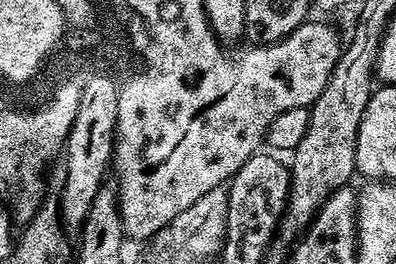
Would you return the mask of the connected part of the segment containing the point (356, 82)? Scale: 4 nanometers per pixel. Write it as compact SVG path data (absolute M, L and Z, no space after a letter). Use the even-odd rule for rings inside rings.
M360 67L352 68L342 93L336 87L329 87L313 106L313 125L297 152L298 165L292 175L292 194L281 218L280 237L293 242L305 232L323 208L325 201L342 188L347 188L359 166L356 149L359 145L361 119L374 92L370 75Z

